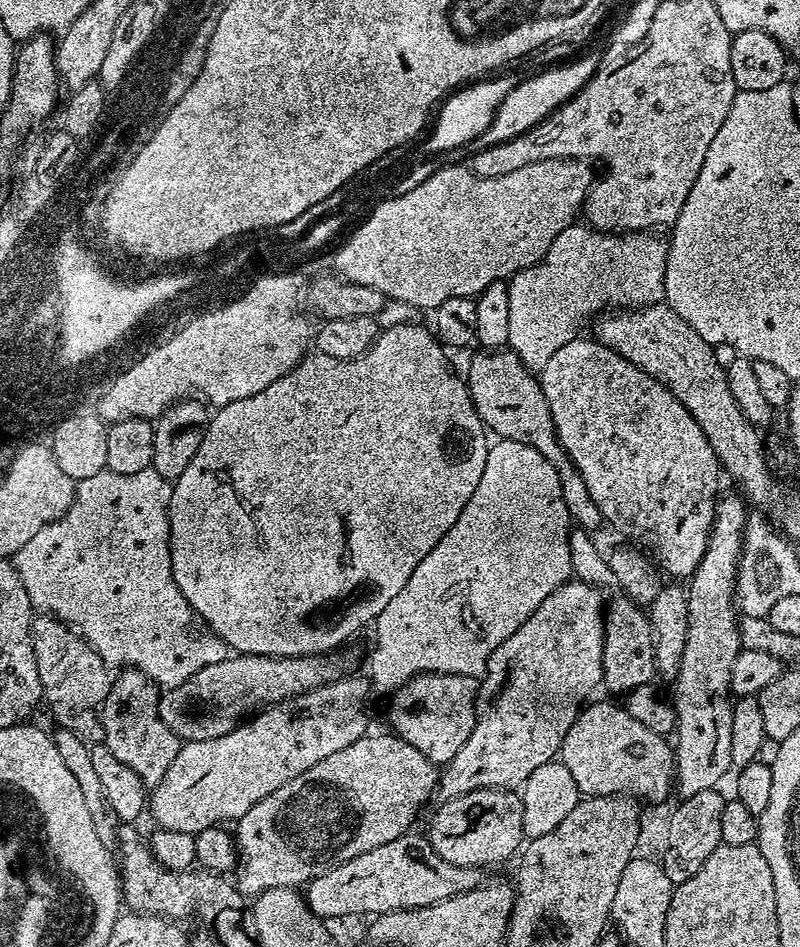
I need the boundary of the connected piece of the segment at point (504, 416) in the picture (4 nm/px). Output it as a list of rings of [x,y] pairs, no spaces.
[[[480,350],[477,353],[468,364],[466,383],[485,429],[501,440],[526,442],[527,445],[534,446],[559,474],[569,519],[577,527],[591,532],[598,531],[604,524],[603,516],[597,503],[590,497],[582,476],[577,474],[576,468],[560,444],[550,406],[546,402],[546,394],[542,394],[537,373],[529,370],[510,350]]]

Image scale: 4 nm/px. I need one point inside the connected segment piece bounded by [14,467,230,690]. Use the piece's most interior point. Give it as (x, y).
(104, 570)

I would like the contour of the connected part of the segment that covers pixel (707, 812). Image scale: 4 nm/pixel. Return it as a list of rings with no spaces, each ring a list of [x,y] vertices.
[[[711,788],[701,790],[699,794],[690,794],[690,798],[680,800],[668,820],[668,845],[664,848],[662,863],[666,870],[666,878],[675,886],[686,882],[686,878],[694,878],[698,870],[702,870],[702,862],[718,850],[722,838],[722,806],[725,793]]]

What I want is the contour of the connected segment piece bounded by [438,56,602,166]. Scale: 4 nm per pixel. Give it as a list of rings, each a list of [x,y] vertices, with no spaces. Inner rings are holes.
[[[584,56],[581,60],[572,60],[569,64],[562,65],[561,68],[552,68],[549,72],[540,72],[529,80],[525,79],[516,89],[510,90],[505,101],[498,106],[488,129],[482,131],[482,134],[478,134],[472,141],[463,142],[460,146],[439,153],[439,163],[444,166],[460,166],[465,162],[471,162],[474,154],[478,154],[478,150],[486,150],[486,146],[498,146],[541,124],[555,108],[562,107],[595,74],[596,67],[601,62],[601,57]]]

